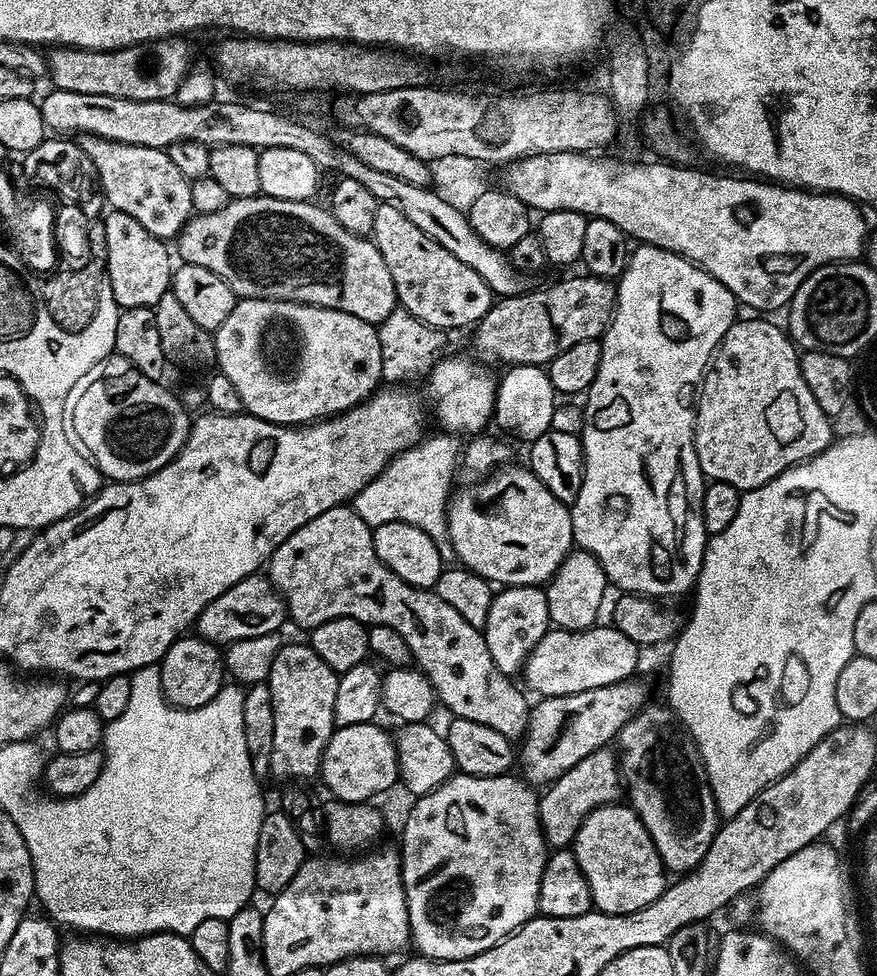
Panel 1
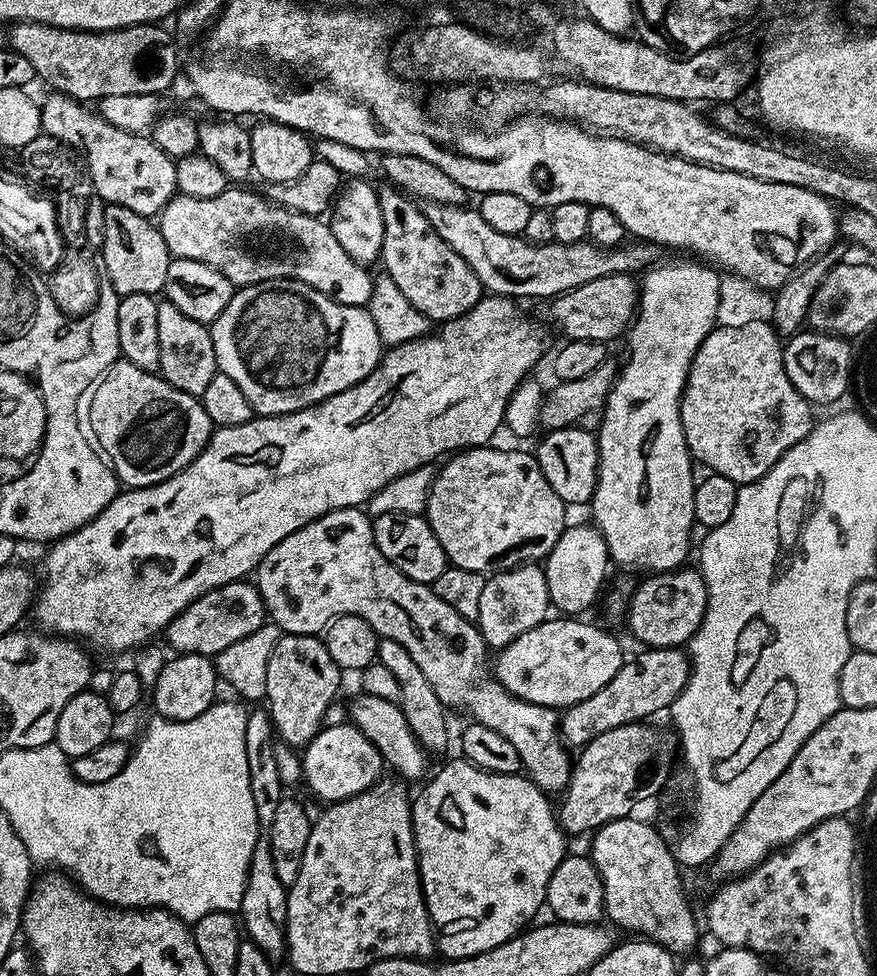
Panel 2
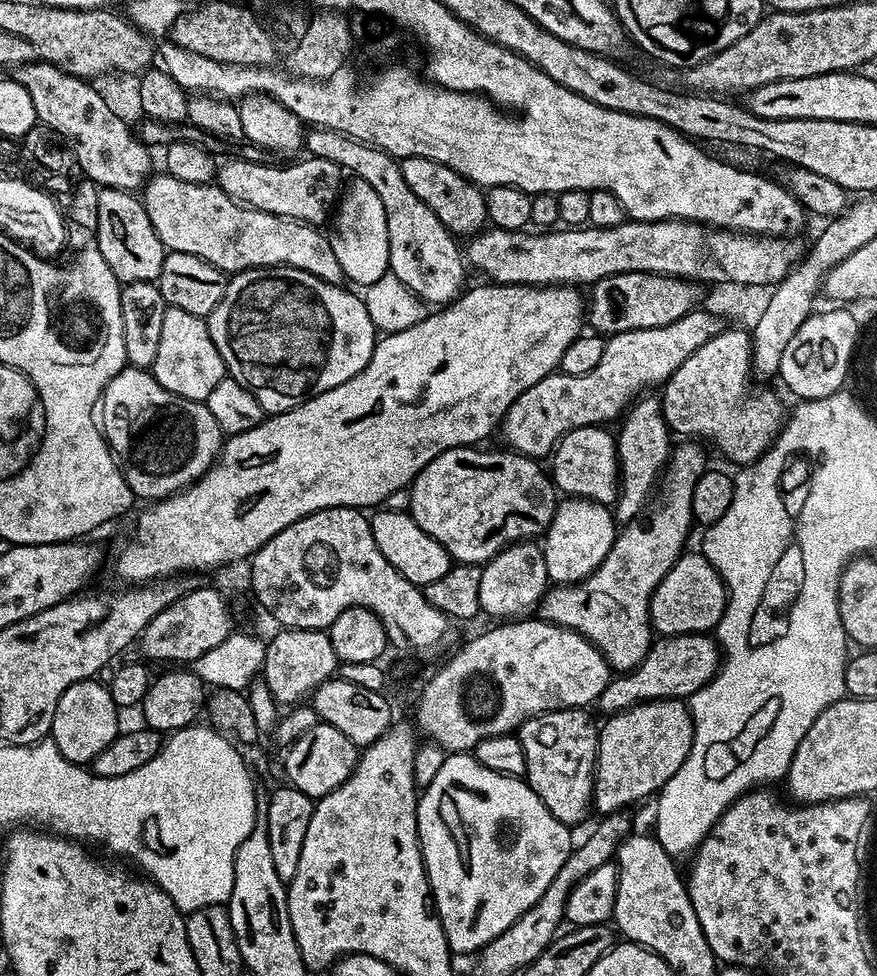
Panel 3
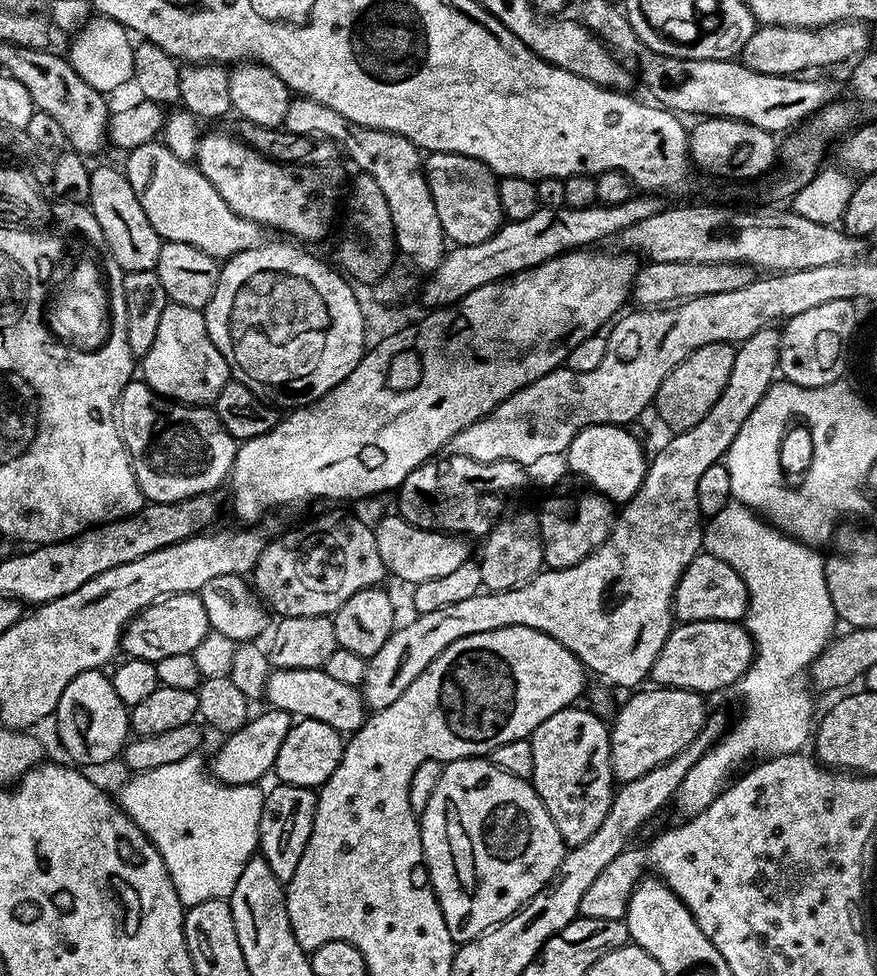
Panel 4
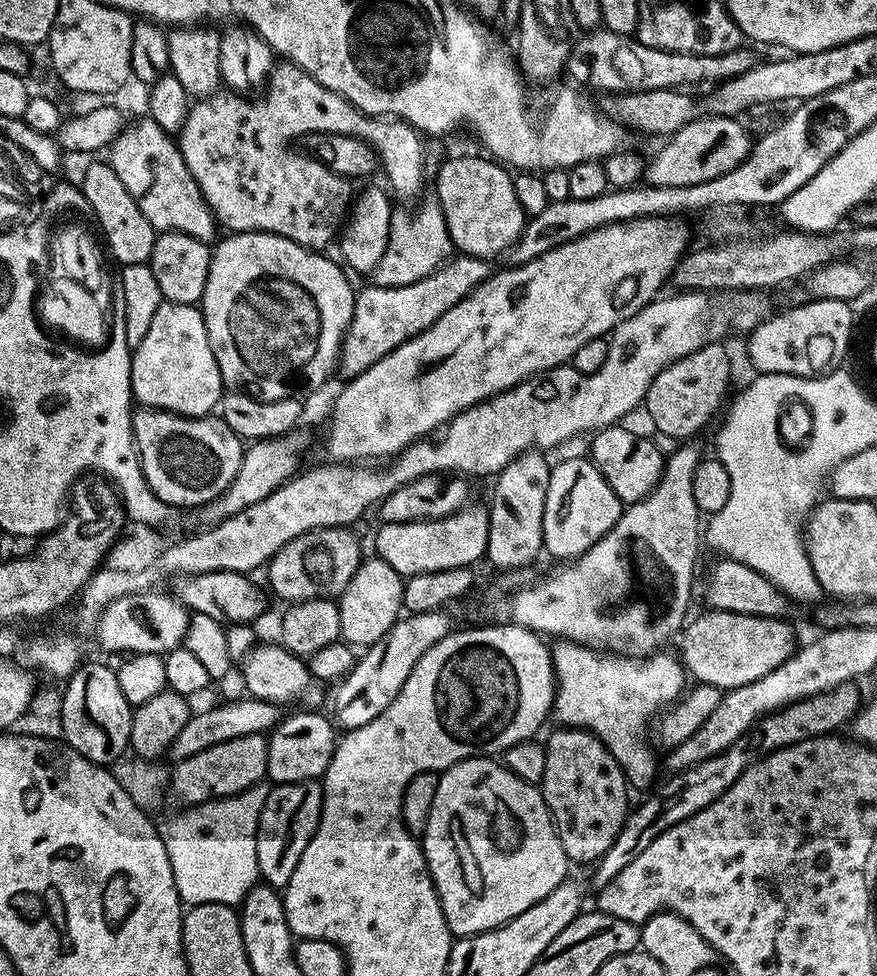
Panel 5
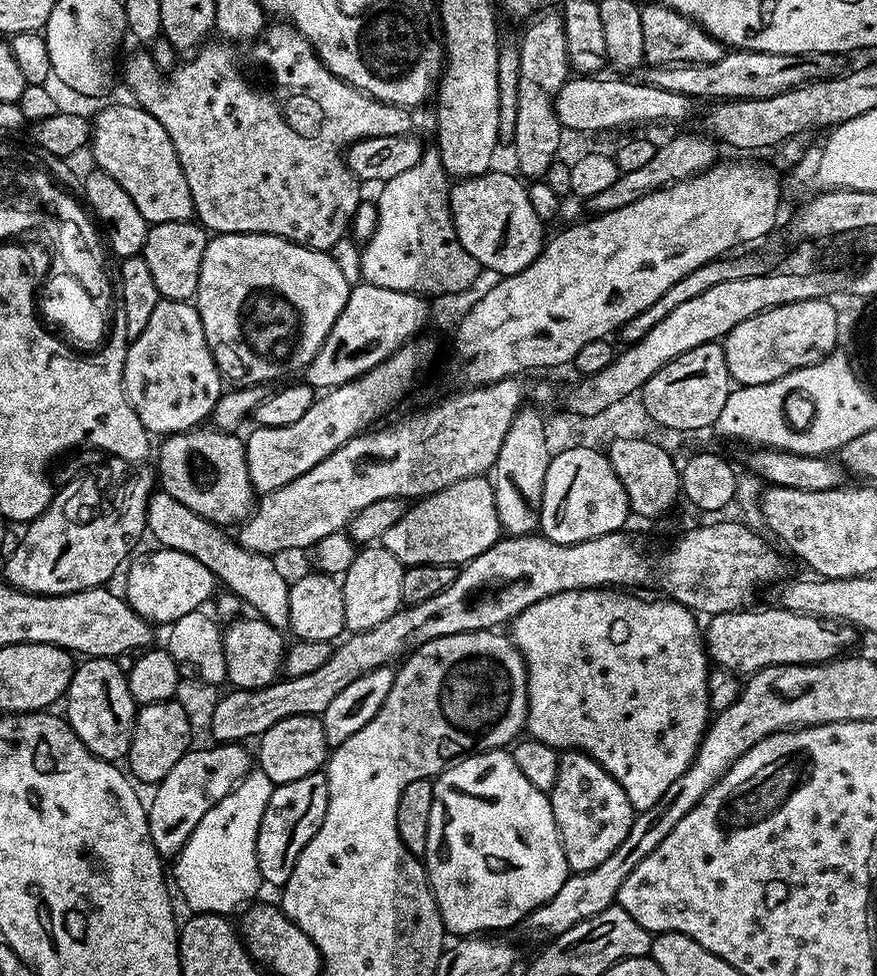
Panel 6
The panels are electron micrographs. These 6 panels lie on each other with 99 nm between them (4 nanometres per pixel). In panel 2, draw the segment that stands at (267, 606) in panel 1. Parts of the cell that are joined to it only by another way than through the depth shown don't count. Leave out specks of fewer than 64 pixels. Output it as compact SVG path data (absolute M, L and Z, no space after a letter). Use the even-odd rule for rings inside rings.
M247 579L235 580L233 584L202 594L202 598L190 602L182 614L174 617L166 629L167 647L172 647L171 651L176 654L189 652L214 658L226 650L226 646L234 646L234 642L246 638L246 634L254 634L254 630L261 628L265 622L264 603L255 583Z

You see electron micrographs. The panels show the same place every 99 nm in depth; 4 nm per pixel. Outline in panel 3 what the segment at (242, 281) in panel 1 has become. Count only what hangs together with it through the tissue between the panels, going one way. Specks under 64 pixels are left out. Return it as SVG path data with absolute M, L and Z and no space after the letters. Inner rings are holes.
M156 174L142 189L144 209L168 252L194 254L225 274L247 268L297 268L331 284L344 280L334 258L334 246L319 227L266 214L231 200L215 183L184 182L169 174ZM160 175L160 176L159 176Z

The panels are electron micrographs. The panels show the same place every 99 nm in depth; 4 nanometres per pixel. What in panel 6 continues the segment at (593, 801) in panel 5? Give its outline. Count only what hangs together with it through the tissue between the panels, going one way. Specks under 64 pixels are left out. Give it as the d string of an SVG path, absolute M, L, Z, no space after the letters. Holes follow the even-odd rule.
M560 752L558 782L554 782L550 799L569 873L602 866L602 862L606 862L606 858L610 858L610 854L622 846L626 834L630 834L634 809L626 798L626 790L622 790L622 786L618 786L618 782L614 782L606 770L602 770L597 760L584 752Z

